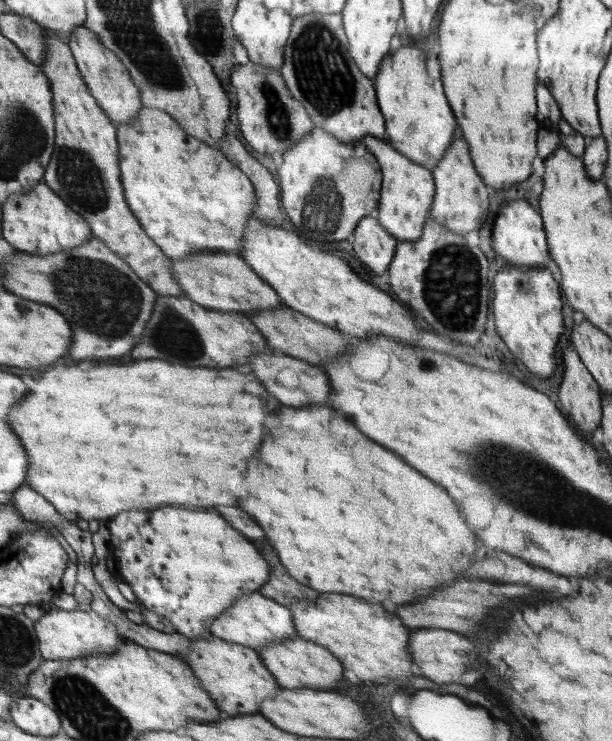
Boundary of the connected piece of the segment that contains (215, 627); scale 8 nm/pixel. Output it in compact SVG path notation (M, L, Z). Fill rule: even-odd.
M250 593L238 598L229 609L211 620L206 626L209 626L214 637L248 646L258 651L259 648L264 648L271 642L282 642L298 636L294 625L291 610L288 610L286 606L266 598L260 593Z

